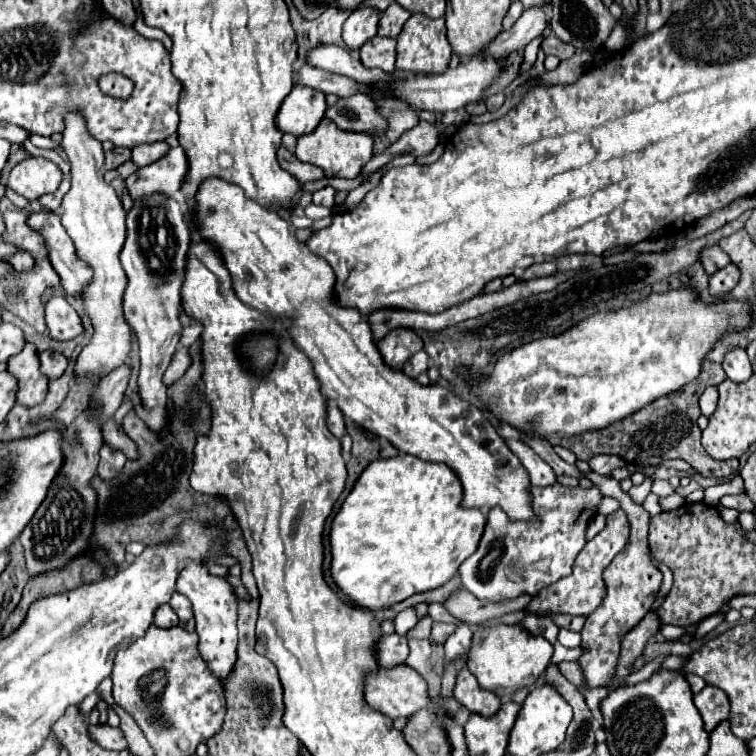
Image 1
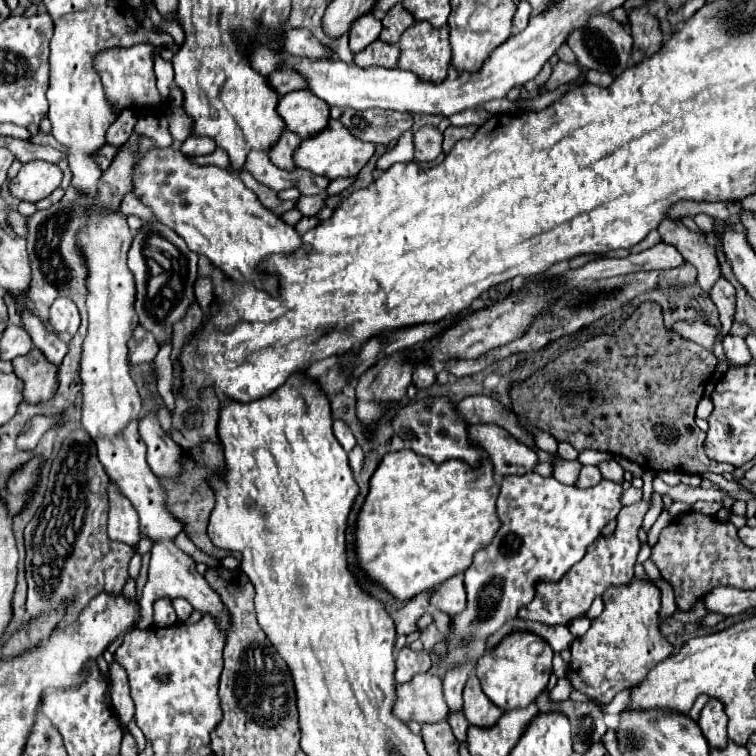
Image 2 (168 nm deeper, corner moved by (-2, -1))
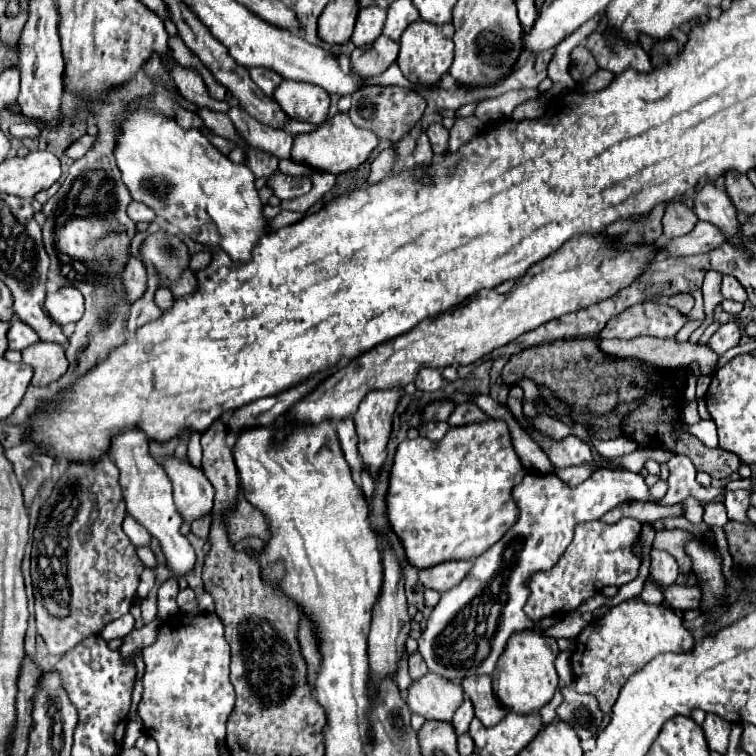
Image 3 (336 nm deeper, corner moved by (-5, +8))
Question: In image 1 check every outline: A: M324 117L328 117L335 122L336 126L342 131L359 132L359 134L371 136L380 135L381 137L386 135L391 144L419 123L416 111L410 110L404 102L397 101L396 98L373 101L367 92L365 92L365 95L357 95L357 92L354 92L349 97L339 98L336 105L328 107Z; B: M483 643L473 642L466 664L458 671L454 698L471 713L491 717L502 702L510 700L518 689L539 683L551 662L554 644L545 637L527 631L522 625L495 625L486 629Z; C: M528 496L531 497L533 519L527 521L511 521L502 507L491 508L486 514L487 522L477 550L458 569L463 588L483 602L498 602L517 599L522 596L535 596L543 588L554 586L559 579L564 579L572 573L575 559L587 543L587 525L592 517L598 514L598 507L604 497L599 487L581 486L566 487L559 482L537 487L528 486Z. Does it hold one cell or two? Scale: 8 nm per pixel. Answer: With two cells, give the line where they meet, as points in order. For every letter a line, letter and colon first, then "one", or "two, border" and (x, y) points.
A: two, border (376, 101), (376, 107), (387, 121), (386, 134)
B: two, border (465, 664), (476, 681), (484, 689), (490, 690), (501, 702)
C: one

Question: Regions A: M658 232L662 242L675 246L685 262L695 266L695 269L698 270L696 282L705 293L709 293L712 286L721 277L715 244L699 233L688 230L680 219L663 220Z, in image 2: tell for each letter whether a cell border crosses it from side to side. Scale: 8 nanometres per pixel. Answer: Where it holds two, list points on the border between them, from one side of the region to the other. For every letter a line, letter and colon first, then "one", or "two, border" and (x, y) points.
A: one

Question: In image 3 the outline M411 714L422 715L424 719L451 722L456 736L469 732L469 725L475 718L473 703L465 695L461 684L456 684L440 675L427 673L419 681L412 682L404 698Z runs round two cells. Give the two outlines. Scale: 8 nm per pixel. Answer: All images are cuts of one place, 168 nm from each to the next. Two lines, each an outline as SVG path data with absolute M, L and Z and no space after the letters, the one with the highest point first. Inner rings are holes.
M427 673L419 681L412 682L404 700L411 714L422 715L427 720L451 722L466 698L461 684Z
M466 698L464 699L464 702L461 702L460 708L457 709L456 713L454 713L453 719L451 720L456 736L469 732L470 722L474 718L475 711L473 703L470 702L470 698Z

